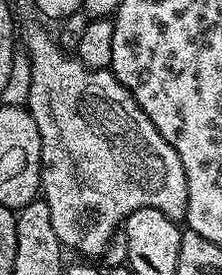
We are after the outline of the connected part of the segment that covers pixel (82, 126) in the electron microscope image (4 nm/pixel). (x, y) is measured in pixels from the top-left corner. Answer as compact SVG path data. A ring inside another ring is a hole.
M35 16L28 17L24 22L19 22L18 37L24 40L26 56L30 67L32 68L30 95L26 102L26 108L30 115L34 117L34 122L38 125L38 134L41 140L41 177L40 188L42 190L42 199L50 207L50 223L54 223L54 235L58 235L61 246L65 250L73 249L76 253L81 253L81 258L96 259L92 257L100 257L104 253L104 248L108 245L108 240L112 237L112 228L123 223L128 216L134 211L138 211L142 207L154 207L158 211L162 211L162 215L166 215L177 223L183 222L188 216L188 188L186 187L186 171L182 171L182 159L178 155L178 151L174 151L174 147L170 147L170 143L166 143L166 139L162 139L162 135L154 127L154 123L150 123L150 119L142 111L142 107L132 98L132 92L129 91L115 75L108 69L87 69L80 62L80 58L68 53L39 25L41 22Z

